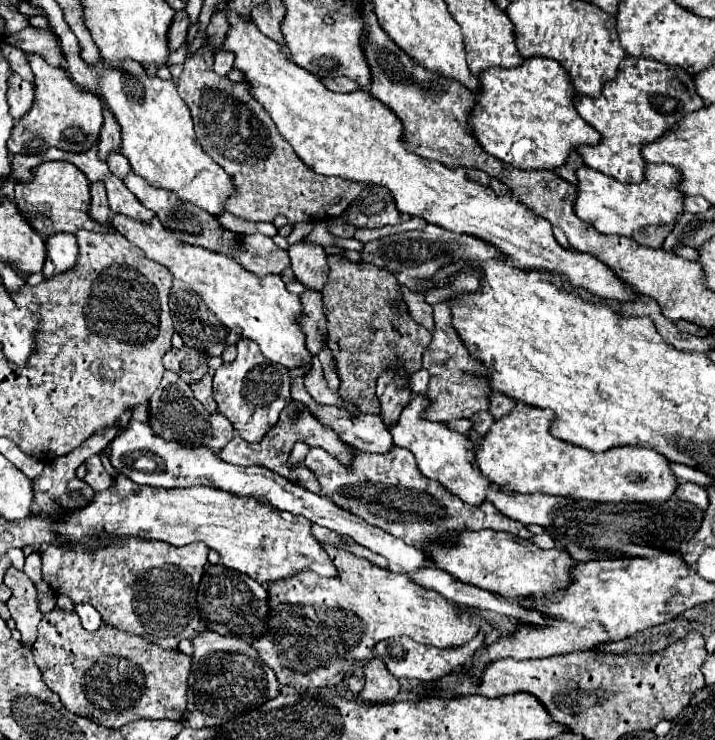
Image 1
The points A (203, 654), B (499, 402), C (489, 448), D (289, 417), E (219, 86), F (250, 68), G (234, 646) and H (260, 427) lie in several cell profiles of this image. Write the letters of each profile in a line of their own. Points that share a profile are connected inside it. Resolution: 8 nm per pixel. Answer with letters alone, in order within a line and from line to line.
A G
B
C
D
E
F
H

